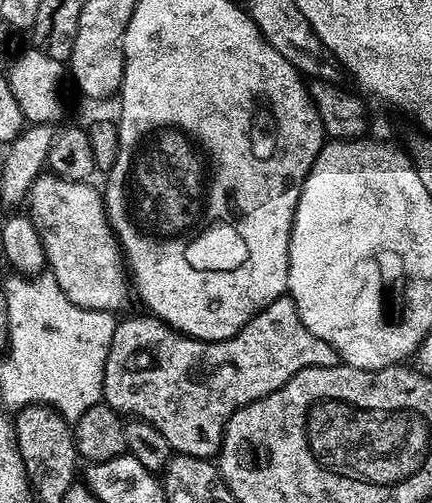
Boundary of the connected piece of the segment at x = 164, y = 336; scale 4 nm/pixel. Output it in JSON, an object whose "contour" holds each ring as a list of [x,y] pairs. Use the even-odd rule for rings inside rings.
{"contour":[[[284,296],[273,300],[273,304],[269,304],[257,316],[253,316],[249,320],[249,324],[245,324],[245,328],[241,328],[231,338],[226,338],[220,342],[202,342],[196,338],[190,338],[188,334],[181,334],[167,323],[161,321],[154,316],[146,316],[147,318],[127,318],[118,323],[113,332],[113,344],[109,344],[109,356],[105,360],[105,376],[103,377],[103,402],[108,406],[112,406],[120,416],[130,416],[132,419],[140,422],[148,422],[153,424],[153,428],[157,428],[157,432],[161,432],[161,436],[165,436],[165,440],[169,440],[172,451],[188,454],[189,456],[197,456],[198,458],[214,459],[219,453],[219,448],[223,444],[223,430],[227,426],[227,421],[237,413],[243,406],[256,402],[258,398],[263,398],[269,392],[273,392],[277,388],[281,388],[292,378],[297,372],[301,372],[307,366],[337,366],[340,365],[341,359],[339,353],[329,344],[325,344],[325,340],[321,340],[317,336],[313,336],[313,332],[309,332],[309,328],[305,328],[305,324],[301,324],[301,316],[295,307],[295,301],[289,296]]]}

